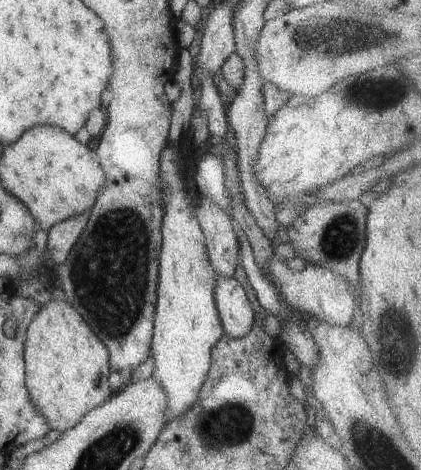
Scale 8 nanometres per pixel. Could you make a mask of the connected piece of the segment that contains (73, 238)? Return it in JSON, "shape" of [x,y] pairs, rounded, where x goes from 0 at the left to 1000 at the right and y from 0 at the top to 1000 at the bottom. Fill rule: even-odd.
{"shape":[[[214,445],[202,447],[188,457],[169,460],[124,479],[114,487],[107,534],[131,562],[154,555],[169,526],[178,521],[188,498],[197,491],[211,455]]]}

